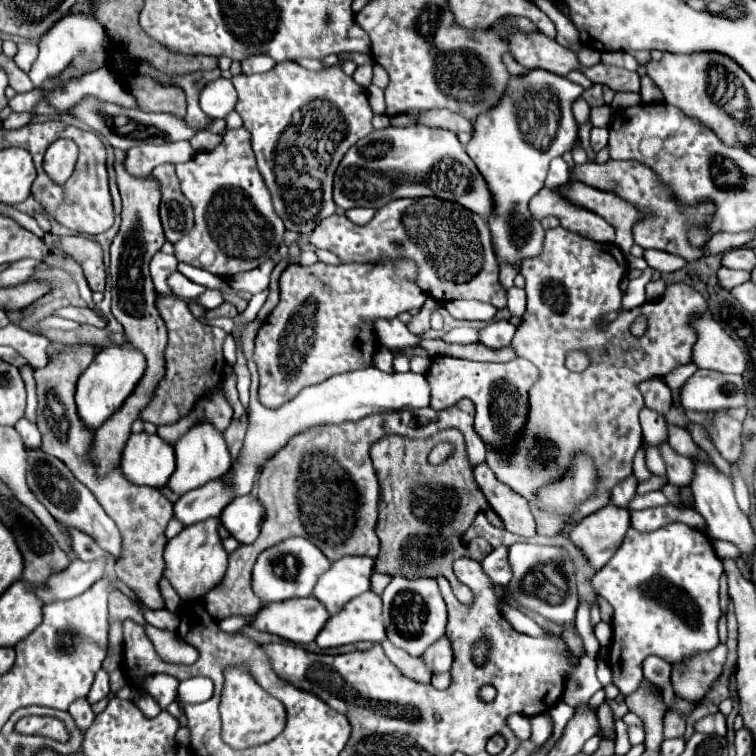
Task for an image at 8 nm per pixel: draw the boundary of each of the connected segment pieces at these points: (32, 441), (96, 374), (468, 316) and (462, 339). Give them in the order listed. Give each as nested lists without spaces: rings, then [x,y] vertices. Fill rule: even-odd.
[[[22,418],[22,422],[18,422],[18,426],[14,428],[22,436],[22,442],[26,448],[40,448],[40,432],[28,418]]]
[[[130,346],[104,348],[104,352],[100,352],[100,356],[96,356],[96,360],[92,360],[92,364],[78,378],[76,406],[78,406],[80,422],[90,430],[100,428],[130,396],[136,382],[142,378],[144,368],[146,368],[146,360],[134,348],[130,348]]]
[[[450,300],[444,304],[452,318],[467,321],[489,321],[496,316],[496,308],[477,300]]]
[[[458,327],[452,329],[450,332],[446,333],[442,340],[448,343],[474,343],[478,342],[479,330],[471,327]]]

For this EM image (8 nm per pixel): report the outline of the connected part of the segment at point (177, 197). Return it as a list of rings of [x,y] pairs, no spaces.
[[[172,164],[156,166],[152,174],[160,180],[160,190],[162,190],[160,218],[162,218],[166,240],[180,240],[194,226],[192,206],[188,198],[180,192],[180,184]]]

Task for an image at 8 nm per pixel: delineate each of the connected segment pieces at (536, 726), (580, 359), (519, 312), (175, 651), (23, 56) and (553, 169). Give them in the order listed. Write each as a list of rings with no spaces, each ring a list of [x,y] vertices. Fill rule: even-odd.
[[[538,714],[529,717],[532,735],[531,741],[534,744],[544,744],[553,732],[554,723],[549,715]]]
[[[580,350],[580,354],[568,352],[568,356],[566,356],[566,368],[572,372],[582,372],[588,366],[588,362],[590,362],[588,352],[582,352],[582,350]]]
[[[510,288],[508,290],[508,310],[512,316],[524,316],[526,312],[526,294],[520,288]]]
[[[150,624],[144,626],[146,634],[150,636],[150,640],[156,644],[158,654],[166,660],[166,662],[174,662],[174,664],[192,664],[198,658],[198,650],[190,644],[186,644],[184,640],[180,640],[180,636],[174,636],[174,632],[166,632],[166,630],[158,630]]]
[[[20,42],[20,44],[18,44],[18,54],[14,56],[14,62],[16,62],[24,72],[28,72],[28,70],[32,68],[32,64],[36,62],[36,54],[38,54],[38,46],[36,46],[36,44]]]
[[[554,158],[550,162],[550,172],[548,172],[548,178],[546,178],[546,186],[548,188],[558,188],[566,180],[568,180],[568,164],[562,158]]]

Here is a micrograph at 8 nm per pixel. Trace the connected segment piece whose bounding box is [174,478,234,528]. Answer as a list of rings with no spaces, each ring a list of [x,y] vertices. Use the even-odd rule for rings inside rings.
[[[222,478],[214,480],[214,484],[204,484],[204,488],[196,488],[180,496],[174,502],[174,518],[180,520],[184,528],[208,518],[218,518],[232,498],[234,496]]]

